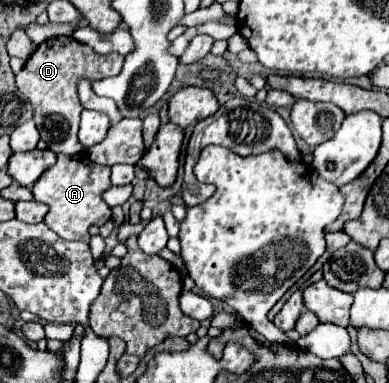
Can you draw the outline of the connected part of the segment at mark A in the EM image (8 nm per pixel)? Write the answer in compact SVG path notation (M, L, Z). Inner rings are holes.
M78 153L78 155L58 155L56 165L48 169L48 173L40 177L40 181L34 183L32 193L36 201L46 203L50 207L44 223L54 233L58 233L66 241L90 243L90 233L88 233L90 225L102 227L112 215L112 209L102 199L102 193L108 187L112 187L110 167L100 167L88 157L88 153Z

